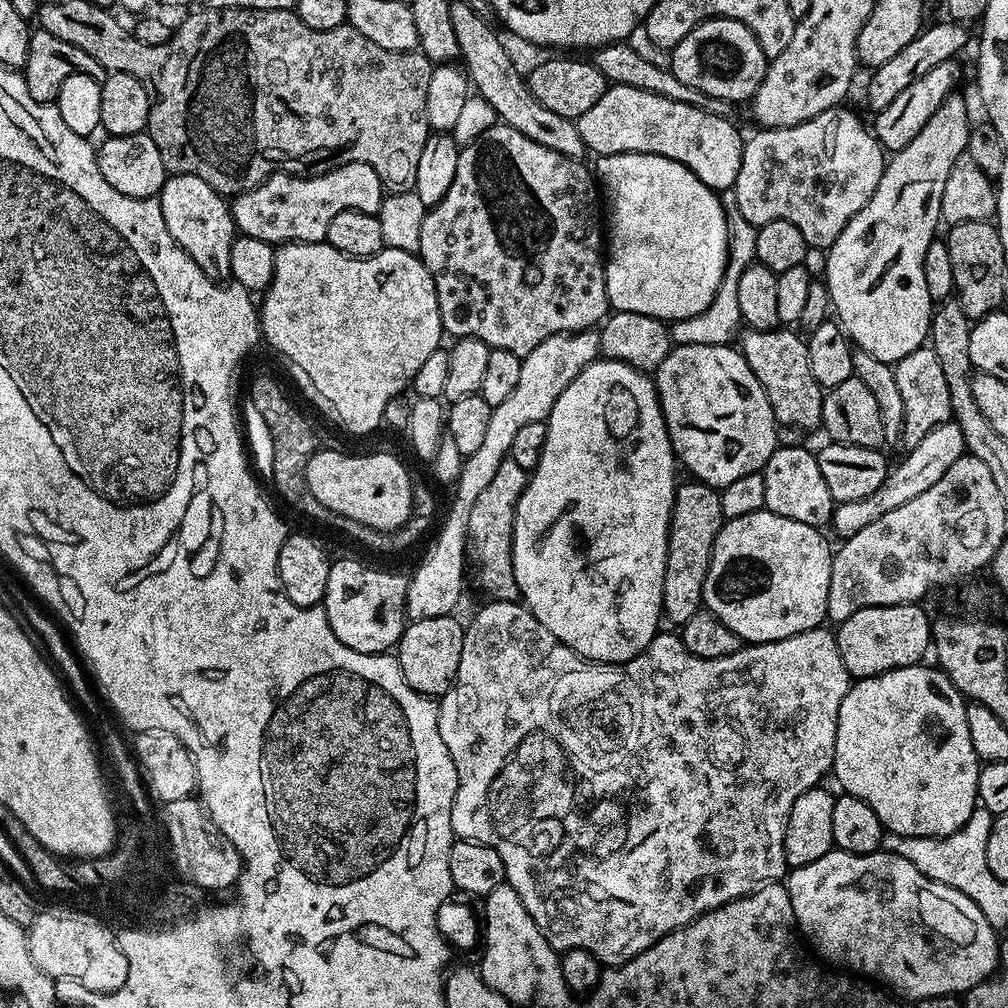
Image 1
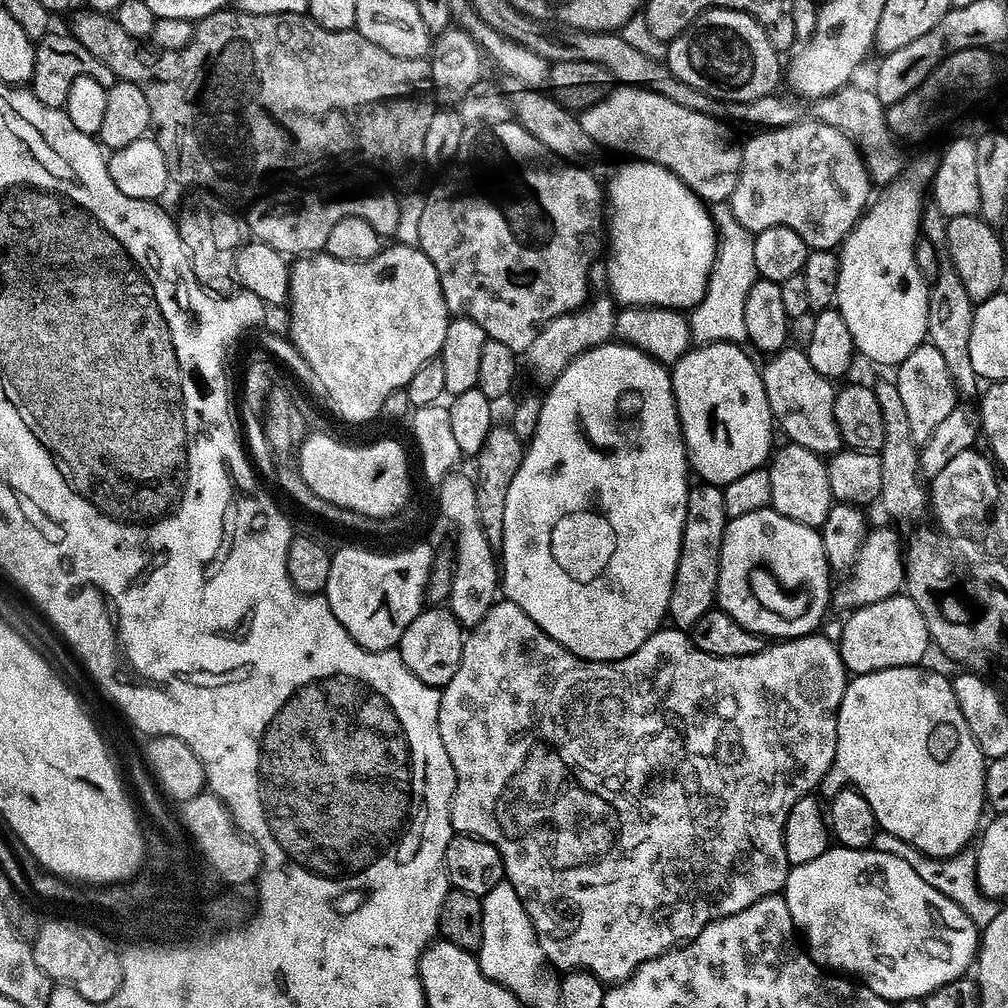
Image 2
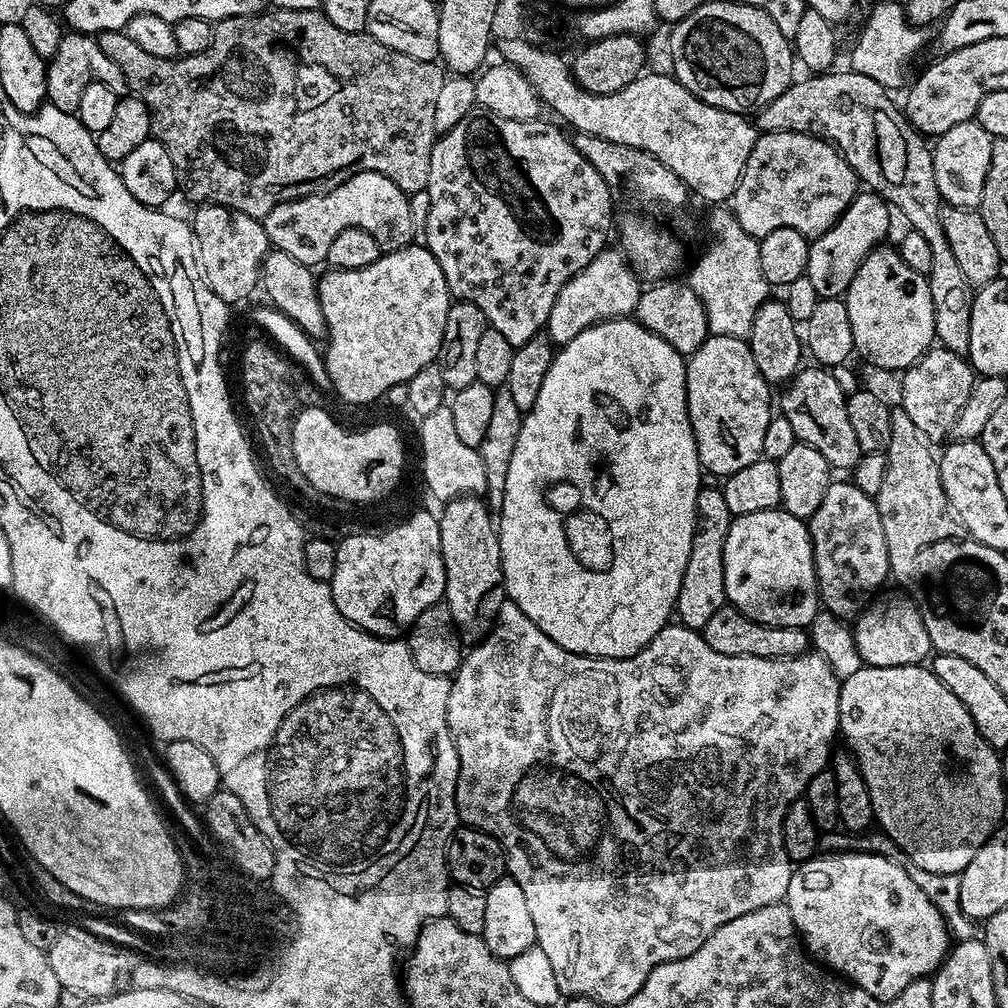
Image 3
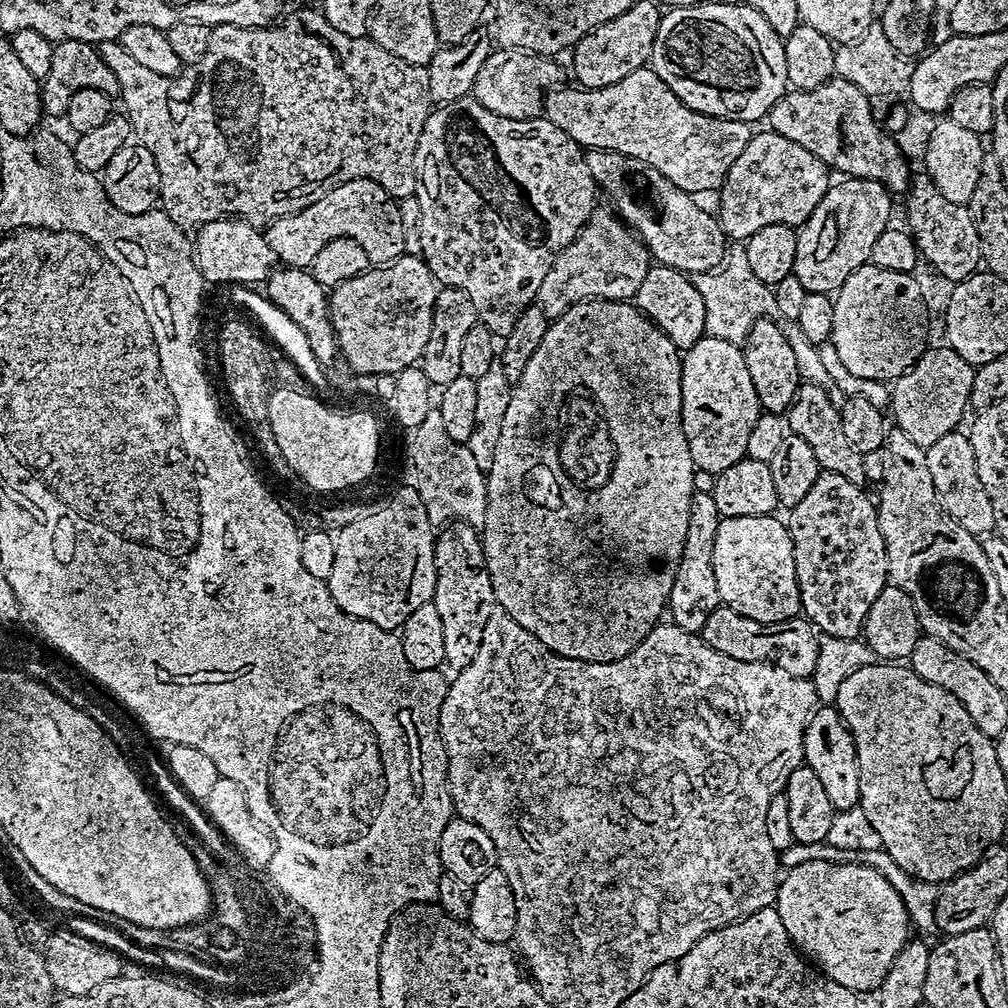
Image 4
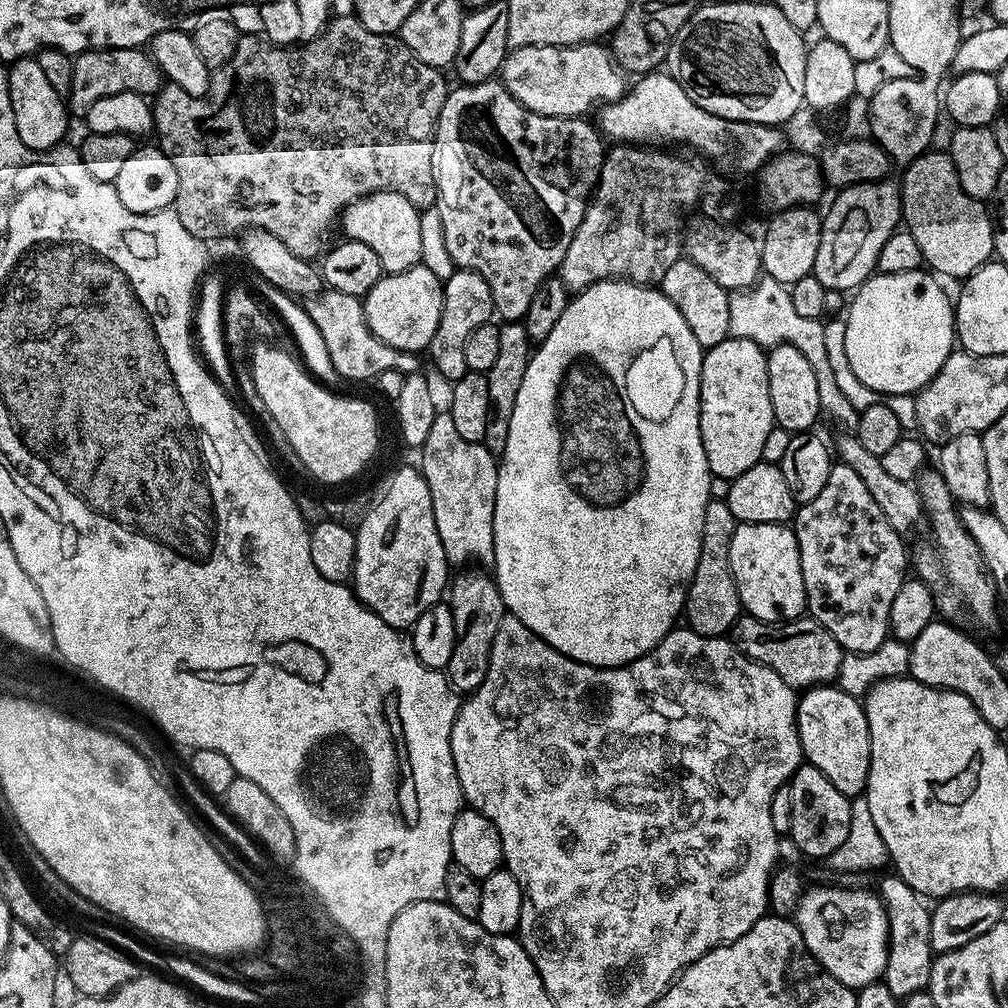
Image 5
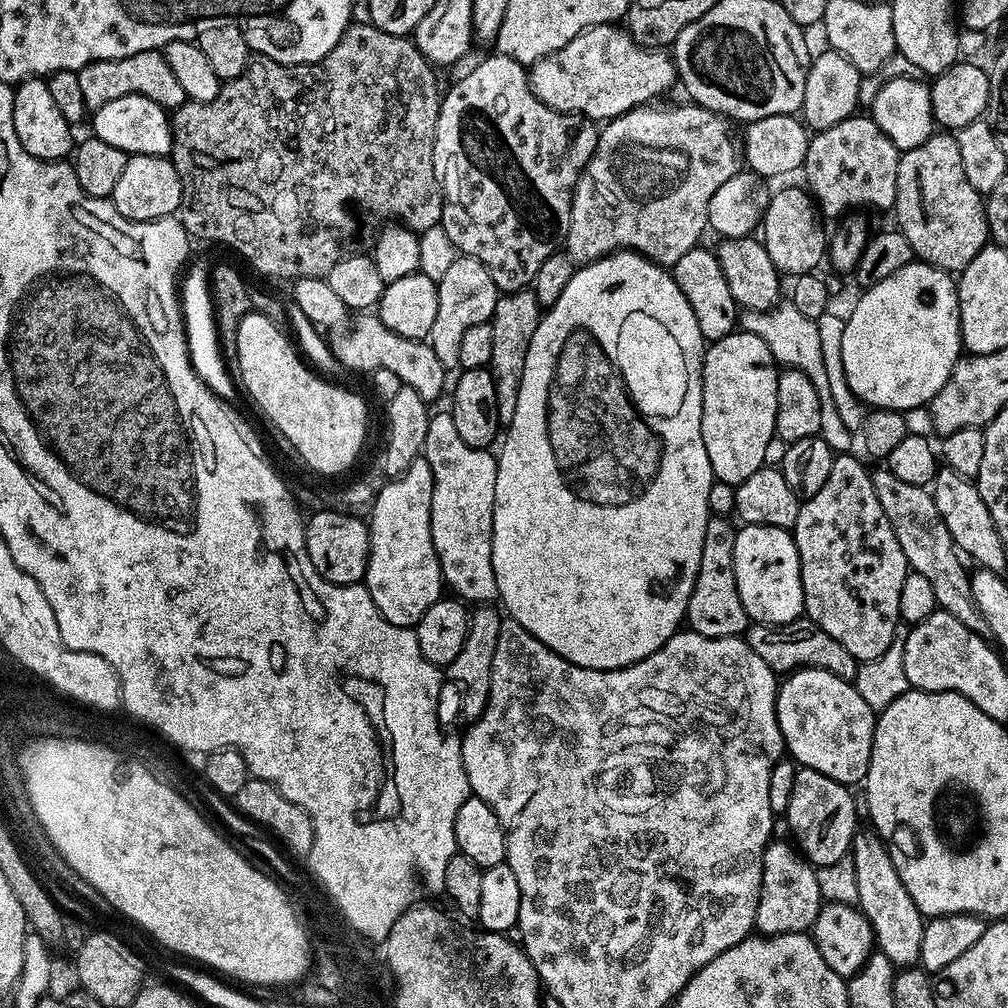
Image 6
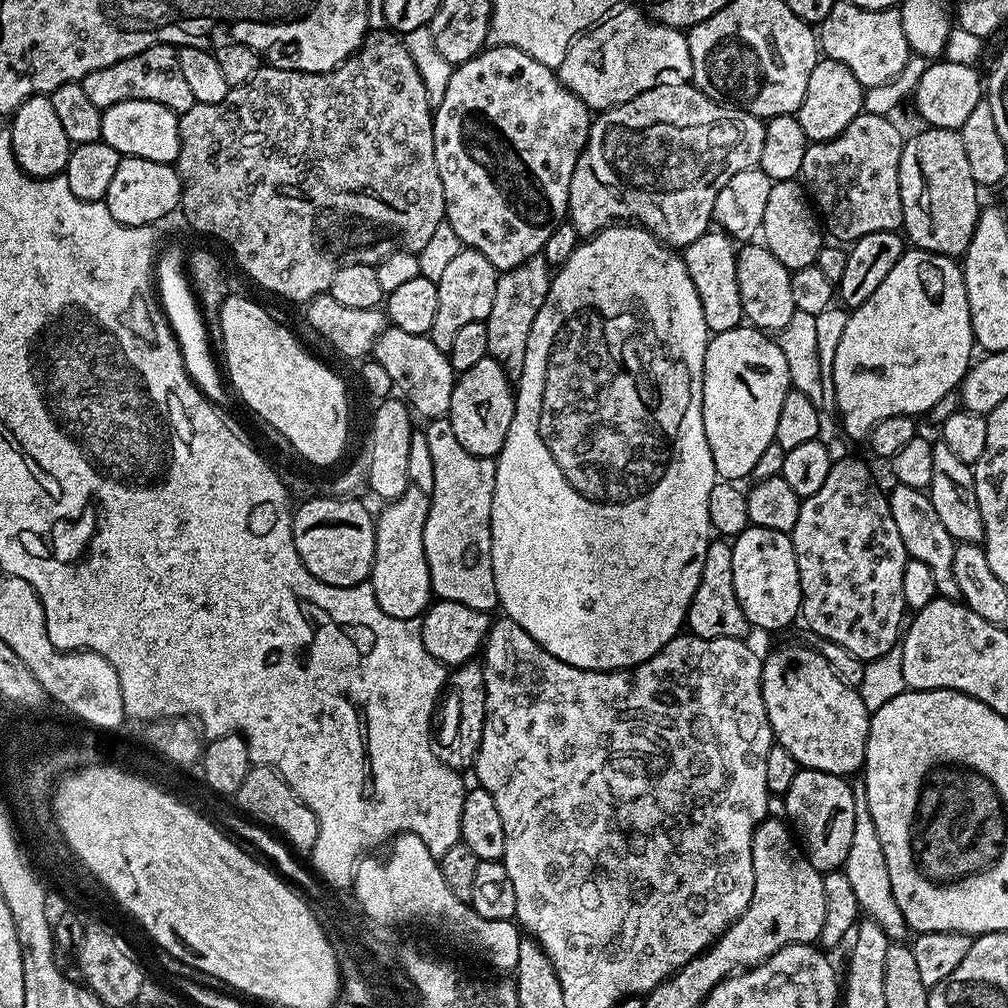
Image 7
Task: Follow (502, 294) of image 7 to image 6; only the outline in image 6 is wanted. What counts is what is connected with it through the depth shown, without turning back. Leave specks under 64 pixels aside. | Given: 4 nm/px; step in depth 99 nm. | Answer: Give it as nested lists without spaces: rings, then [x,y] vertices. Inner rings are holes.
[[[531,290],[506,292],[497,299],[491,326],[494,330],[494,347],[490,353],[488,368],[494,378],[494,390],[498,394],[498,418],[507,426],[518,410],[518,390],[522,386],[522,370],[526,370],[526,350],[530,350],[530,338],[538,330],[542,309]]]

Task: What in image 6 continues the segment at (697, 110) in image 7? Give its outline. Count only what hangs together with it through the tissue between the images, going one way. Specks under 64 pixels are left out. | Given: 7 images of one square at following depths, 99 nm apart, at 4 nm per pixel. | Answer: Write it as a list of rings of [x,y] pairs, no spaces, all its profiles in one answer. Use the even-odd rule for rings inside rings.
[[[683,102],[684,104],[660,104],[655,106],[641,106],[632,108],[626,114],[616,116],[613,120],[607,121],[599,129],[600,137],[596,143],[594,154],[590,158],[590,162],[582,170],[582,174],[576,183],[576,189],[572,195],[572,209],[570,210],[570,230],[566,241],[566,251],[577,265],[589,264],[598,258],[610,255],[611,252],[638,252],[646,259],[652,260],[656,264],[671,266],[678,262],[678,258],[682,258],[682,254],[686,254],[686,250],[697,247],[701,243],[700,235],[706,232],[709,227],[707,220],[707,207],[710,198],[714,192],[718,190],[722,182],[726,182],[728,178],[738,171],[736,165],[736,156],[738,160],[738,144],[732,141],[732,136],[728,133],[729,121],[721,116],[719,112],[712,112],[709,108],[704,108],[701,104],[691,102]]]

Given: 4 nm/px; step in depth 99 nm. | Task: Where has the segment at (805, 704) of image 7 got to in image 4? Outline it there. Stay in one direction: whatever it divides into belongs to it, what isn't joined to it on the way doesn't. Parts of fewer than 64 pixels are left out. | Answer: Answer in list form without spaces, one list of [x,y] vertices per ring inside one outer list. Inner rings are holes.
[[[822,706],[808,728],[807,747],[810,749],[810,772],[821,778],[836,809],[846,812],[862,800],[862,757],[858,741],[845,717],[835,707]]]

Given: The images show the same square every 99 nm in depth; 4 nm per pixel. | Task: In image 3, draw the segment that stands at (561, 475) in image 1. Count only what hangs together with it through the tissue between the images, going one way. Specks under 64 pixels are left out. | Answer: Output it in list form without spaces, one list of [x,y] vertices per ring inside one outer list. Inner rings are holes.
[[[636,319],[604,320],[601,324],[595,324],[586,330],[582,330],[582,334],[578,334],[578,338],[566,342],[553,355],[550,370],[546,370],[546,378],[542,382],[542,390],[538,390],[538,402],[534,402],[534,406],[523,417],[520,425],[518,442],[514,446],[514,454],[510,454],[510,466],[506,470],[504,501],[498,510],[498,535],[500,537],[502,570],[504,571],[504,591],[507,599],[511,603],[516,604],[518,610],[522,610],[522,614],[526,614],[526,618],[530,618],[530,622],[534,622],[534,626],[538,626],[538,630],[542,630],[551,640],[558,642],[558,646],[562,646],[579,656],[595,656],[597,660],[625,660],[630,658],[634,654],[641,652],[662,629],[668,627],[676,611],[678,590],[682,586],[682,574],[686,574],[686,562],[690,558],[690,546],[694,538],[694,530],[696,529],[696,499],[702,487],[702,481],[700,481],[702,469],[698,458],[698,450],[696,449],[696,439],[692,433],[690,418],[688,417],[688,399],[686,398],[688,379],[684,373],[685,367],[685,357],[681,356],[678,350],[674,350],[674,346],[670,346],[668,342],[658,338],[650,330],[643,328]]]

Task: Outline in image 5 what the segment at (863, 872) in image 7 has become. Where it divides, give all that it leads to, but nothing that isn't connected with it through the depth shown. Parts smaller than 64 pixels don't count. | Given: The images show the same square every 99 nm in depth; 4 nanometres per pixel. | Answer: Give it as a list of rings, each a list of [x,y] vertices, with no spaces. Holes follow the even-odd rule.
[[[889,874],[878,887],[880,901],[884,903],[888,919],[888,957],[882,983],[897,998],[925,991],[930,982],[934,953],[930,942],[932,913],[925,897],[914,891],[901,876]]]

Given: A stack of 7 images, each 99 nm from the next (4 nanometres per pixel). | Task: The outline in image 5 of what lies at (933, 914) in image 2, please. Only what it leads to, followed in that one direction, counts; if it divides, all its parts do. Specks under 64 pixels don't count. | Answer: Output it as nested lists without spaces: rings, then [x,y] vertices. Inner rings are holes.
[[[809,887],[800,897],[794,919],[802,930],[802,938],[810,954],[814,954],[818,963],[847,988],[859,990],[868,984],[877,983],[883,977],[888,957],[888,919],[884,903],[875,891],[867,892],[864,888]]]

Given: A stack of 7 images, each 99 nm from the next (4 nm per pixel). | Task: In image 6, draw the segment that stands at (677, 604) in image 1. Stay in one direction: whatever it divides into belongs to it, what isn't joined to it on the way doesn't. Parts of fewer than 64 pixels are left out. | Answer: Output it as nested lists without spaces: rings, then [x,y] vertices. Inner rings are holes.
[[[713,515],[706,522],[706,538],[702,538],[702,562],[698,566],[698,578],[690,594],[686,624],[691,631],[706,638],[743,637],[750,627],[742,598],[738,598],[738,582],[734,578],[734,542],[737,525]]]

